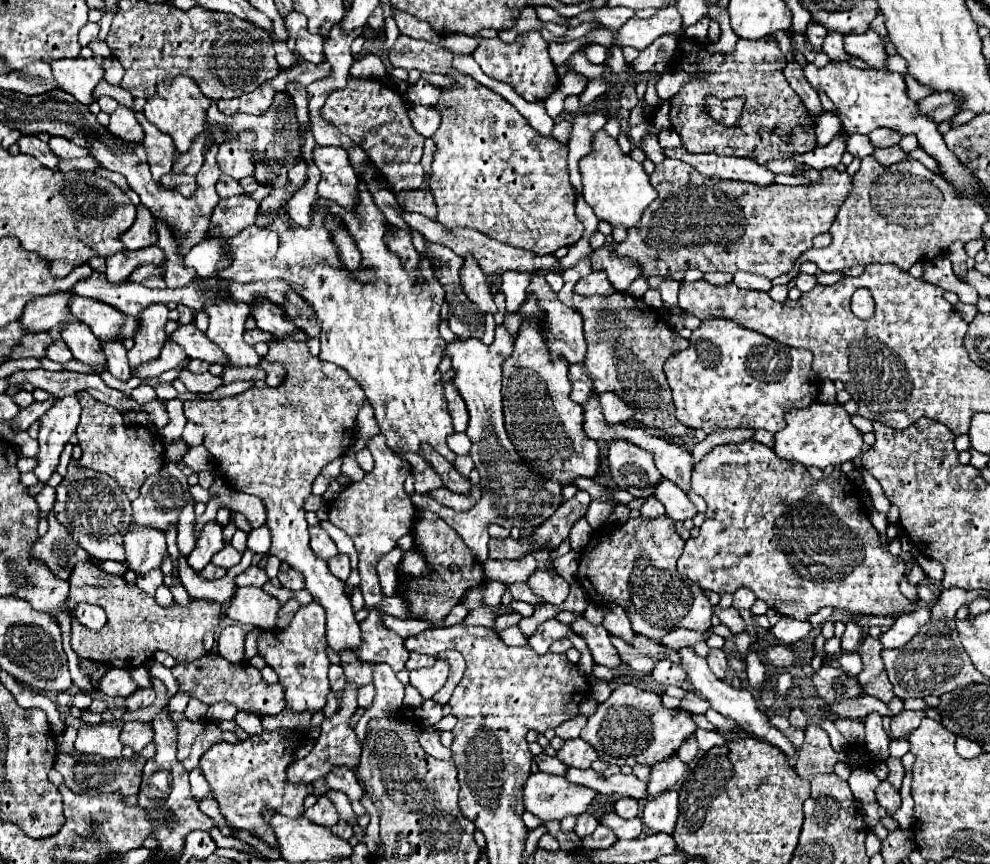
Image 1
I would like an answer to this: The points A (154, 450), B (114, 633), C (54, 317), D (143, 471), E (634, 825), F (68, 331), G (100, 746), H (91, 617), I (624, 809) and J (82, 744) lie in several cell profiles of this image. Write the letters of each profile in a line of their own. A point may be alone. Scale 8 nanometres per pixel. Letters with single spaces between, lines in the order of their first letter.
A D
B
C
E
F
G J
H
I

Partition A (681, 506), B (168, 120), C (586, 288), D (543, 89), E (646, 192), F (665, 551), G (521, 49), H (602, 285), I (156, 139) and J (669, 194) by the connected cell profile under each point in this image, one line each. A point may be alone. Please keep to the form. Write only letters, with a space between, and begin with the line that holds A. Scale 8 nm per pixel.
A
B
C H
D G
E
F
I
J

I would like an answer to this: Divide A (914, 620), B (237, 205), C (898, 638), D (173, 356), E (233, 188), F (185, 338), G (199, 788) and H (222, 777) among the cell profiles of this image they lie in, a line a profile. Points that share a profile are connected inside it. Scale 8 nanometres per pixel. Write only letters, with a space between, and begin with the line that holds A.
A C
B
D
E
F
G
H

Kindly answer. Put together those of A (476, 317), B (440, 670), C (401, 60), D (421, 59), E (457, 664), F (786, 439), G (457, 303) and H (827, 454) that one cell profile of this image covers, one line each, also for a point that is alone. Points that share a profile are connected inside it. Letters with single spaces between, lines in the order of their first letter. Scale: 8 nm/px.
A G
B
C D
E
F H

